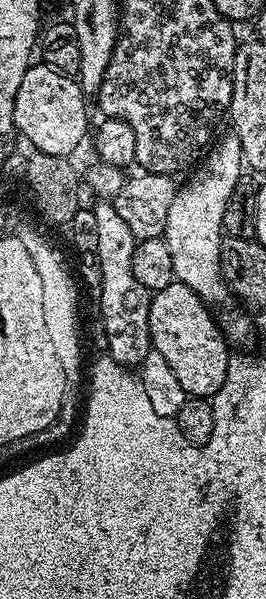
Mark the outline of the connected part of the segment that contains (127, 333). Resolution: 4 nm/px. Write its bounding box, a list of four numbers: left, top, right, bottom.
[92,202,152,366]

